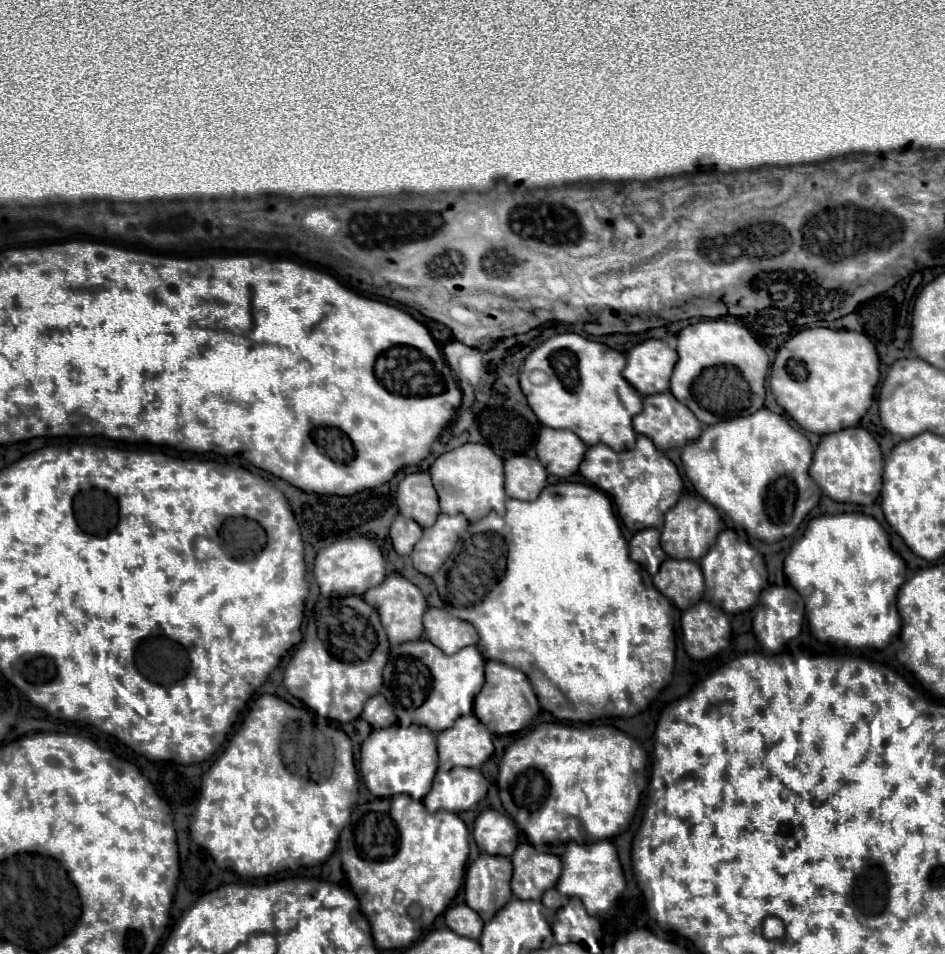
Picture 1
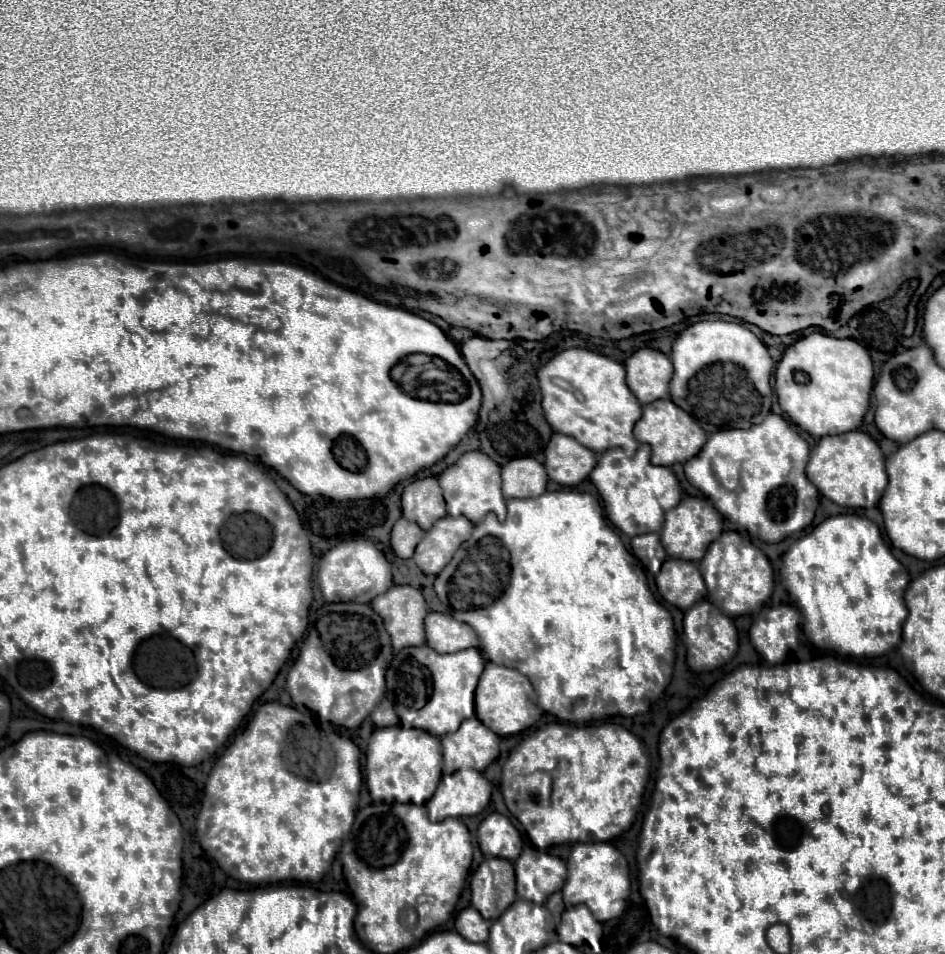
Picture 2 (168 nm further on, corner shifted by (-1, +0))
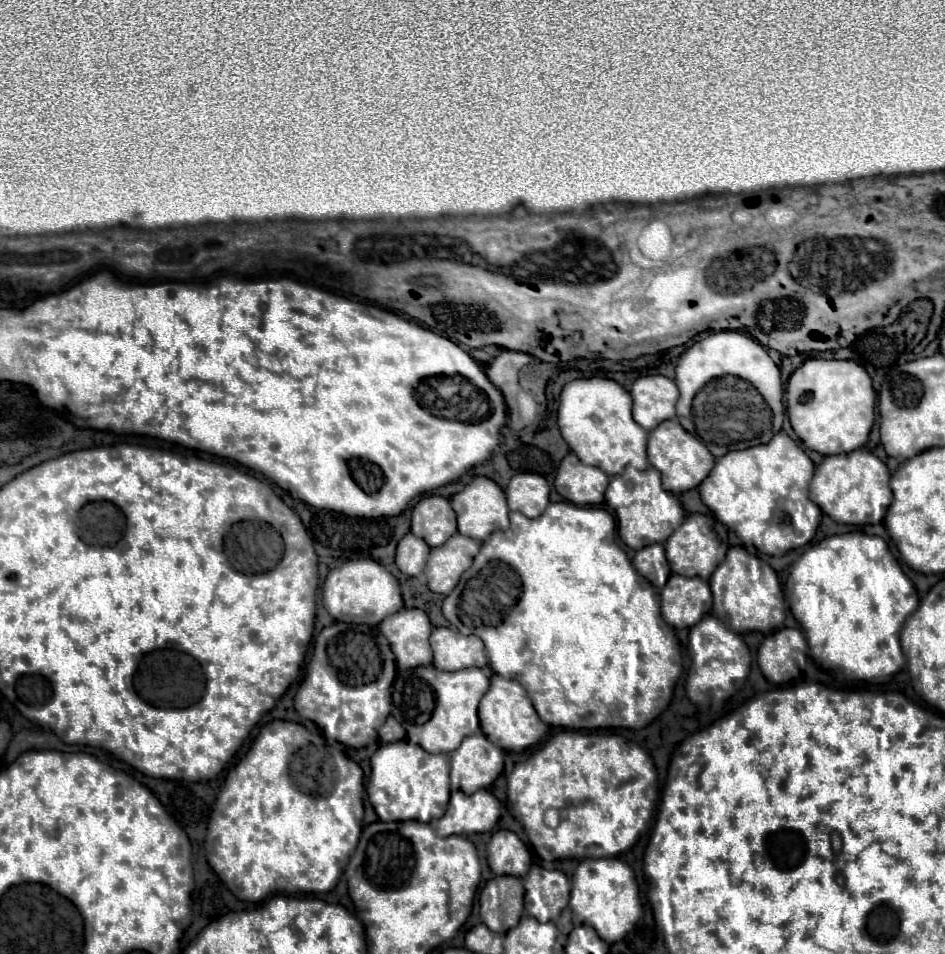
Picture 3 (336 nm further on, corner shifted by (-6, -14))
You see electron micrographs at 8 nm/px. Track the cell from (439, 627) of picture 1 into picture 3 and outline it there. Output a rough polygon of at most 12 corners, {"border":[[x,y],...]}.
{"border":[[434,628],[438,670],[484,668],[484,642],[454,628]]}

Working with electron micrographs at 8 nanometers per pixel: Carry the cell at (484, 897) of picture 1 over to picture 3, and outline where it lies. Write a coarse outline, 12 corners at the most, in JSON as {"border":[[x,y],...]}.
{"border":[[496,876],[480,892],[480,916],[508,932],[522,916],[524,886]]}

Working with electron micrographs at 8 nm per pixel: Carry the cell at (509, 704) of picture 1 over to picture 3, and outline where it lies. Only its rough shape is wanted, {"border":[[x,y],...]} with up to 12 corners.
{"border":[[492,676],[480,700],[482,732],[510,752],[554,727],[516,680]]}

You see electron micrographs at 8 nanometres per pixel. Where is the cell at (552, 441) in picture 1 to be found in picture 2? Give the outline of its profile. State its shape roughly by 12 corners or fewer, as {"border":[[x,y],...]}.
{"border":[[553,434],[545,470],[553,482],[575,486],[597,454],[567,434]]}

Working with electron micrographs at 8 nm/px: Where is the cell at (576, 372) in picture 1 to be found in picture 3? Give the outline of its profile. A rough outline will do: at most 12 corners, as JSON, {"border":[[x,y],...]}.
{"border":[[608,378],[572,380],[558,426],[608,476],[648,468],[632,398]]}

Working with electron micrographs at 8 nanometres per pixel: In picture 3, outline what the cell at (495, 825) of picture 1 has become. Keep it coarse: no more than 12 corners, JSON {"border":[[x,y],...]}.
{"border":[[510,830],[488,842],[488,864],[496,876],[524,876],[532,856]]}

